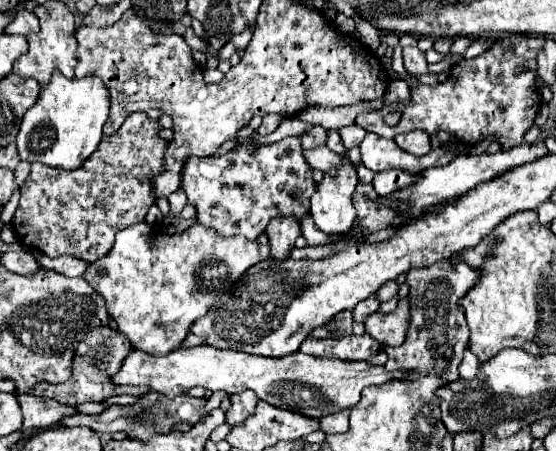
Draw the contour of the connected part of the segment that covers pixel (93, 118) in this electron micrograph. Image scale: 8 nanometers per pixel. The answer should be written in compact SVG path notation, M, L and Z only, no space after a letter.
M53 71L51 81L41 87L37 103L23 115L17 149L21 159L45 163L55 169L73 171L97 149L101 129L109 117L109 91L99 77L89 75L83 79L67 79L63 73Z

